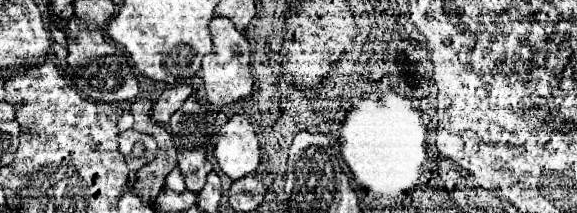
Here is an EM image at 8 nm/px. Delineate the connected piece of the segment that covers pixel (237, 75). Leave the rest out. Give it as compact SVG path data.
M220 16L212 18L210 32L212 32L212 40L214 40L214 50L212 50L212 54L204 56L204 60L202 60L202 80L206 84L208 102L216 104L216 106L224 106L224 104L232 104L232 102L244 98L244 94L246 92L250 94L250 90L252 90L252 86L240 84L240 82L254 84L252 72L250 72L250 44L234 28L234 24L228 18L220 18Z

